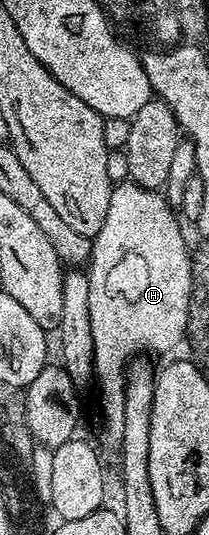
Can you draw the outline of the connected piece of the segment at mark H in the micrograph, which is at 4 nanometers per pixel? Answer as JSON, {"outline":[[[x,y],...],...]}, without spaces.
{"outline":[[[118,182],[114,184],[114,193],[108,202],[108,218],[104,218],[104,226],[100,226],[98,235],[93,237],[94,249],[88,265],[88,314],[92,314],[94,380],[98,384],[106,436],[114,446],[121,445],[124,434],[126,379],[132,361],[139,354],[166,352],[186,340],[192,290],[192,252],[189,247],[186,249],[181,226],[175,209],[161,191],[142,188],[133,182]]]}

